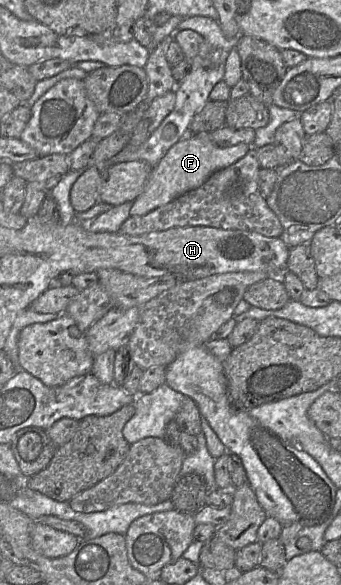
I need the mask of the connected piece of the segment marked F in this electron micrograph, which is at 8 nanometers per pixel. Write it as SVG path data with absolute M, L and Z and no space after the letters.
M209 133L187 135L175 144L163 159L153 167L143 191L133 201L130 209L130 216L145 215L158 207L166 205L177 197L200 187L214 172L224 169L243 158L250 148L251 145L246 143L240 143L229 147L219 147L211 140Z

